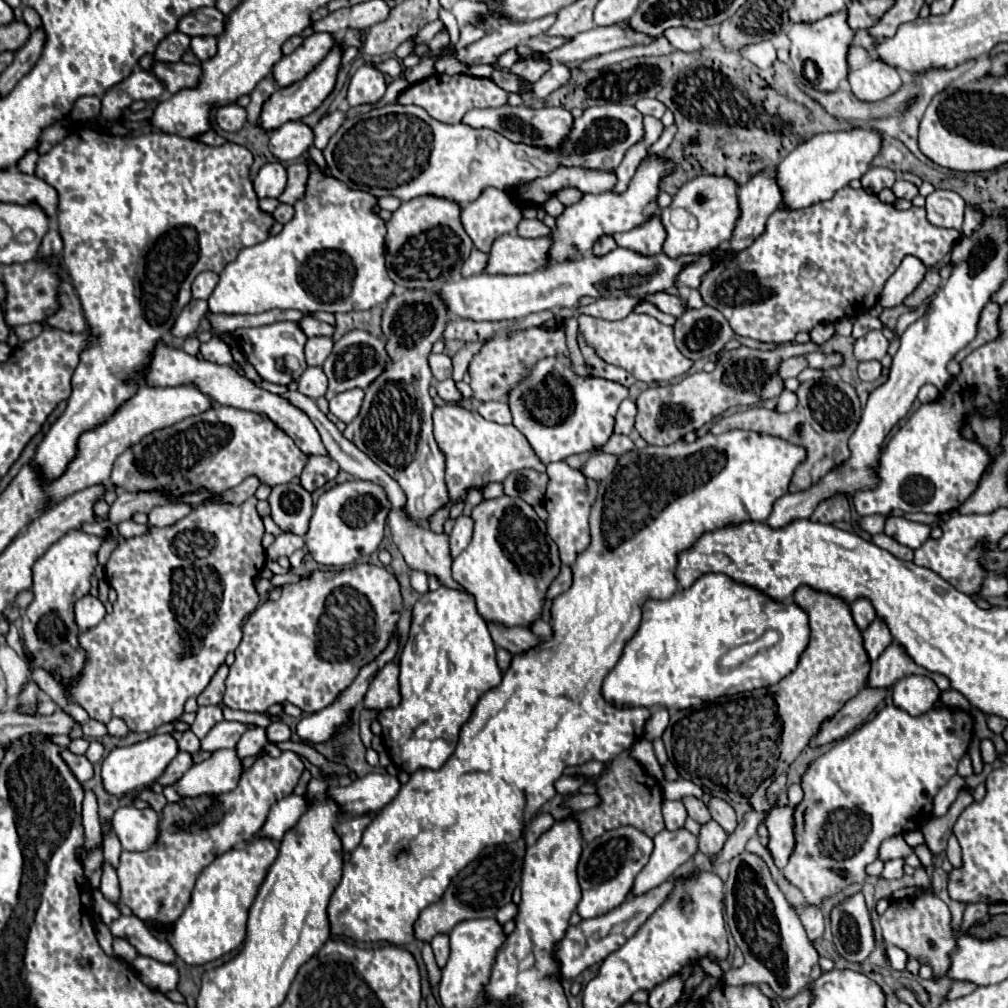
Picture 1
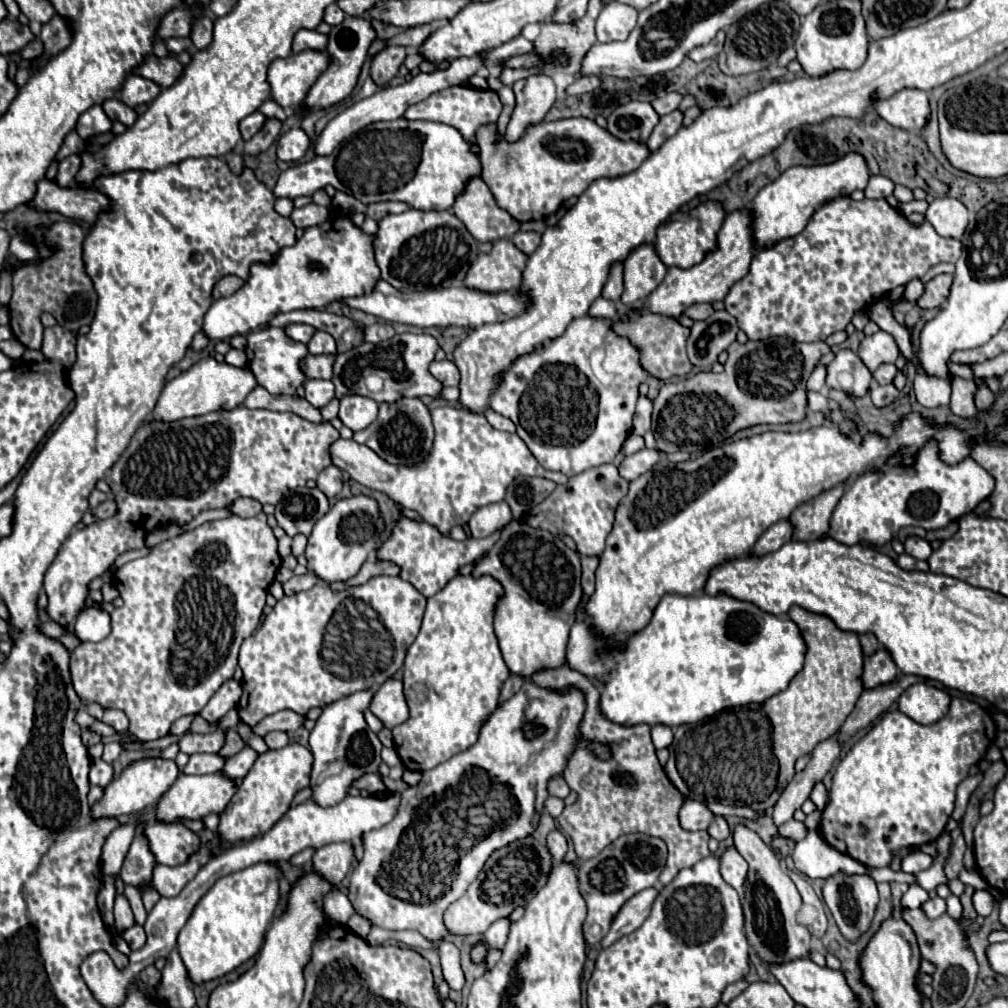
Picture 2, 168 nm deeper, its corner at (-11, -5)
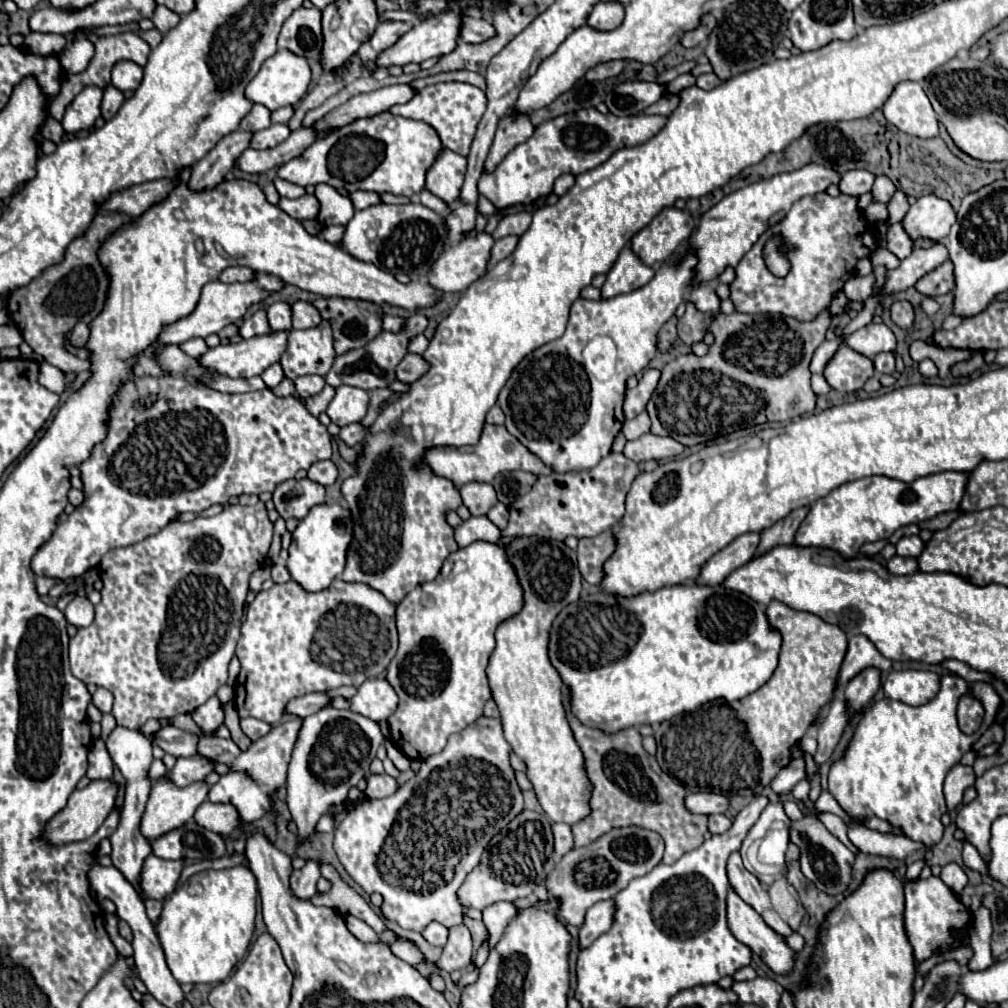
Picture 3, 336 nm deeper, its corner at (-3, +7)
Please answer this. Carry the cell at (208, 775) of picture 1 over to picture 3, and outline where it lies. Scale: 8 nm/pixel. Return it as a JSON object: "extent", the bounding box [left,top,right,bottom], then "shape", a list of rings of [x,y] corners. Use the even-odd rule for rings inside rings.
{"extent":[139,778,207,842],"shape":[[[161,778],[159,782],[153,784],[151,788],[151,794],[149,794],[149,800],[147,800],[147,806],[145,806],[145,812],[141,816],[141,824],[139,824],[139,830],[143,834],[143,838],[147,842],[153,842],[155,838],[183,826],[185,822],[189,822],[195,814],[195,808],[207,800],[207,784],[205,782],[193,782],[185,788],[175,788],[175,784],[171,784],[169,780]]]}

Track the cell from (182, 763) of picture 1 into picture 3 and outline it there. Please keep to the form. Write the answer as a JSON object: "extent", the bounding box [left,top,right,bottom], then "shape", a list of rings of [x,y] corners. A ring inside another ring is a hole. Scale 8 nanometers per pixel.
{"extent":[199,736,241,764],"shape":[[[213,736],[213,738],[199,740],[199,754],[211,760],[217,760],[217,762],[231,764],[241,754],[241,750],[237,748],[233,740],[223,740],[223,738]]]}

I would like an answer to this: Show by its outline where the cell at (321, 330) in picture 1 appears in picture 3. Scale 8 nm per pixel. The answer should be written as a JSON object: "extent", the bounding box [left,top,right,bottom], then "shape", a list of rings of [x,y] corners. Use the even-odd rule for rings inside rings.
{"extent":[267,302,291,330],"shape":[[[275,302],[267,308],[267,318],[271,330],[291,328],[291,306],[287,302]]]}

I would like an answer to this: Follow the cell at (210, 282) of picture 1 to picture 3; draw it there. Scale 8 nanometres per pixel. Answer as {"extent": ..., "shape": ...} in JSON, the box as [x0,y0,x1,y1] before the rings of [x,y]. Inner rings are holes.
{"extent":[219,266,257,282],"shape":[[[231,266],[231,268],[225,268],[219,276],[221,282],[249,282],[249,280],[255,280],[257,272],[247,268],[247,266]]]}

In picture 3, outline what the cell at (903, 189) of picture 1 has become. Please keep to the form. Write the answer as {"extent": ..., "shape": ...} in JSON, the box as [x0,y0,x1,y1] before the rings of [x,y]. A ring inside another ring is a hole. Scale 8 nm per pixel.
{"extent":[871,176,895,204],"shape":[[[877,176],[875,184],[871,188],[871,194],[873,194],[873,202],[887,204],[891,200],[891,196],[895,194],[895,186],[891,180],[887,180],[887,176]]]}

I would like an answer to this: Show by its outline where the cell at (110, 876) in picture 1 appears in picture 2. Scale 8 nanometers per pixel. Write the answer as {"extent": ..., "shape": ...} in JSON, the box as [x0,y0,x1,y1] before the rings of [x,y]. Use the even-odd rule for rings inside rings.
{"extent":[115,894,135,930],"shape":[[[117,894],[115,896],[115,928],[123,930],[123,928],[129,928],[131,924],[135,924],[135,920],[133,920],[129,900],[125,898],[125,894]]]}

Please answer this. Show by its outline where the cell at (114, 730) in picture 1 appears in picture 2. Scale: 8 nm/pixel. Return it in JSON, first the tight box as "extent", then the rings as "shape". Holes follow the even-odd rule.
{"extent":[103,710,129,732],"shape":[[[107,710],[105,716],[103,716],[103,722],[109,724],[109,726],[113,726],[117,732],[127,732],[129,730],[129,720],[119,710]]]}

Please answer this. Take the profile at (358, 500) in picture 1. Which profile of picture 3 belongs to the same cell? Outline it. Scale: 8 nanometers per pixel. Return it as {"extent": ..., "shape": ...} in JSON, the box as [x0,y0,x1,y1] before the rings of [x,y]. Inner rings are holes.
{"extent":[287,504,351,592],"shape":[[[339,504],[315,506],[293,532],[293,544],[289,546],[287,558],[287,570],[291,574],[291,580],[295,580],[307,592],[325,590],[335,578],[341,576],[345,568],[345,554],[349,542],[351,542],[349,512]]]}

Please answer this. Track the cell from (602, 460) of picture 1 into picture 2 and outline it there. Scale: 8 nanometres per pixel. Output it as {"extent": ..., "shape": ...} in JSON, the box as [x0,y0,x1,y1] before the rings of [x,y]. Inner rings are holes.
{"extent":[619,450,659,480],"shape":[[[639,450],[631,456],[627,456],[621,464],[619,464],[619,474],[625,480],[635,480],[639,478],[643,472],[647,472],[647,468],[651,468],[651,464],[655,464],[655,460],[659,460],[659,452],[657,450]]]}

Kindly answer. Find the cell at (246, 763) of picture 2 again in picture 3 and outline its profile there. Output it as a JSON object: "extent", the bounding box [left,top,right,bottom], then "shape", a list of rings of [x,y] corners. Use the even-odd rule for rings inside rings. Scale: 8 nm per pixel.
{"extent":[165,756,211,788],"shape":[[[197,756],[195,760],[183,760],[179,758],[175,762],[175,766],[165,774],[165,778],[169,782],[173,782],[175,786],[183,788],[191,782],[197,782],[197,780],[203,780],[207,774],[211,772],[211,762],[203,756]]]}

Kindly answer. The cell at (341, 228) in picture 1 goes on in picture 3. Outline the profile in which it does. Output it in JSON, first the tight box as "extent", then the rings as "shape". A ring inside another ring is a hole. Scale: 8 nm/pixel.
{"extent":[143,274,283,354],"shape":[[[257,274],[257,282],[237,282],[237,284],[219,284],[219,280],[213,280],[213,282],[207,282],[201,290],[201,298],[195,306],[195,310],[173,322],[173,324],[165,324],[159,332],[159,336],[155,338],[155,342],[143,352],[143,354],[153,354],[153,350],[161,344],[181,344],[181,342],[187,342],[189,338],[207,338],[211,334],[217,334],[221,328],[225,328],[227,324],[233,324],[237,320],[241,320],[249,306],[255,304],[255,302],[261,302],[267,298],[267,294],[271,292],[277,292],[283,288],[283,280],[275,278],[275,276],[267,276],[267,274]]]}

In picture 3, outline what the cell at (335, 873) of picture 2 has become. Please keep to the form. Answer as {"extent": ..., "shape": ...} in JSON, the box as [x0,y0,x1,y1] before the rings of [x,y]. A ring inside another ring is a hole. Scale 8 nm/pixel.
{"extent":[289,860,319,900],"shape":[[[307,860],[305,868],[301,870],[293,870],[291,878],[289,878],[289,886],[293,896],[297,896],[299,900],[311,900],[317,892],[315,884],[319,880],[319,864],[315,860]]]}

